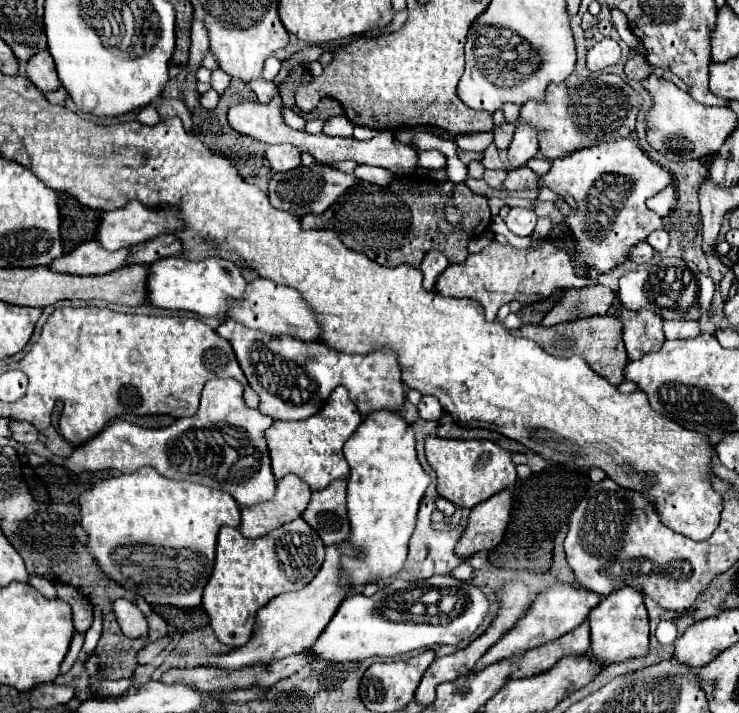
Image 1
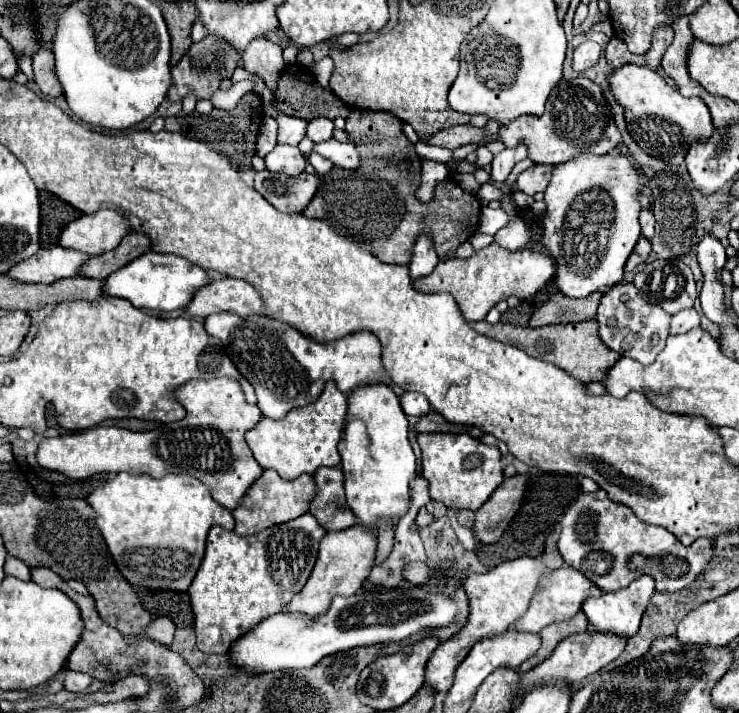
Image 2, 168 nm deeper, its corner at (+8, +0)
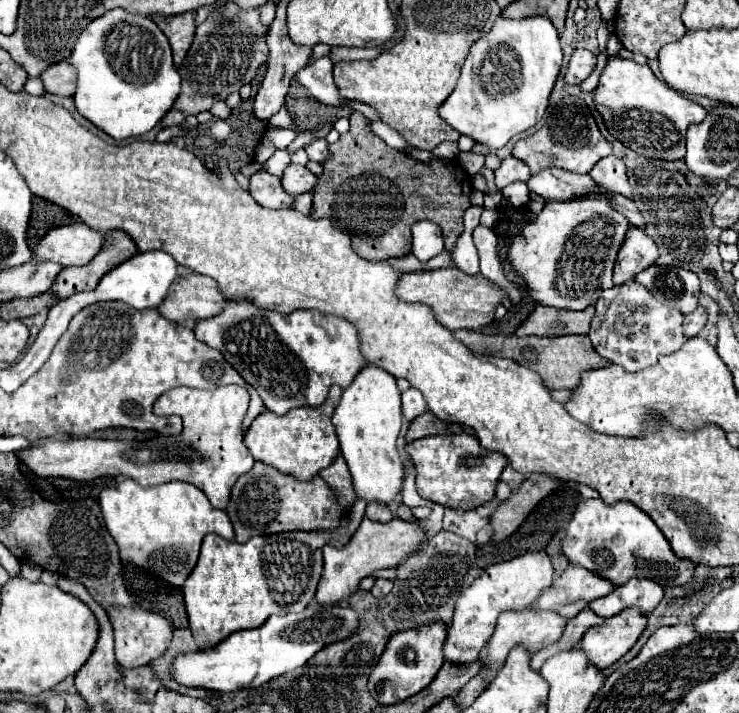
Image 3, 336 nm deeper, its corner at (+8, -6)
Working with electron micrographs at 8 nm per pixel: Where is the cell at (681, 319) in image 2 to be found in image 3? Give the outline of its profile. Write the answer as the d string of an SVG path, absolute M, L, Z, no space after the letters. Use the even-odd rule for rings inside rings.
M699 305L693 313L685 315L685 335L695 337L707 323L707 311Z

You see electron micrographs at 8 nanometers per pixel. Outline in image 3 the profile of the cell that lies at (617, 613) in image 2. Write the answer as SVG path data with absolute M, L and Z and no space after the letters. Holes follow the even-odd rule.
M647 577L631 579L623 585L617 585L609 595L599 597L589 603L589 607L603 619L617 615L627 607L639 607L645 615L649 615L659 601L663 599L663 587Z

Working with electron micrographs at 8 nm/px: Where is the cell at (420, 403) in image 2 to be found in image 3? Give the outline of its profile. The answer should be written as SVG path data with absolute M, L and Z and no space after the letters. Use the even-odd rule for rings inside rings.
M411 387L403 393L403 415L405 415L405 419L413 421L421 413L425 413L425 409L427 409L427 403L425 403L423 395L417 389Z

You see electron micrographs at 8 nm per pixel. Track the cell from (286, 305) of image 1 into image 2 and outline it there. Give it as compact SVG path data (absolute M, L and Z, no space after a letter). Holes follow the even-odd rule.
M235 277L211 281L207 289L199 289L191 305L187 305L187 311L193 317L203 317L203 319L221 311L229 311L239 317L247 317L255 313L267 315L265 303L259 291L251 283L243 279L235 279Z

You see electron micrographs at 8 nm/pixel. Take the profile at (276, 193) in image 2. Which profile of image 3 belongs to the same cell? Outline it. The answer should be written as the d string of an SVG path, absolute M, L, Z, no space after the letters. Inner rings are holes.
M265 169L257 171L249 181L249 193L259 201L259 205L267 209L287 209L293 205L293 197L283 191L279 177Z

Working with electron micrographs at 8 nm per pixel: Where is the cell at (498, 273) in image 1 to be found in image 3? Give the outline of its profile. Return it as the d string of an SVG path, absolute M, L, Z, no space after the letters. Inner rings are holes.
M457 267L403 273L399 277L395 295L399 297L399 301L423 303L423 305L431 307L435 319L451 331L455 331L455 329L479 329L483 325L489 325L493 321L495 307L501 303L501 297L503 297L501 289L495 283L491 283L489 279L485 279L485 277L475 279Z

